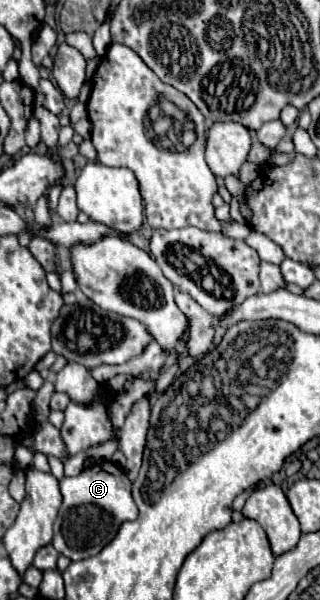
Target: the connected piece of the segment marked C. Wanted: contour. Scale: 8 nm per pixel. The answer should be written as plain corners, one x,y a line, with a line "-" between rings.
112,461
94,463
76,477
64,477
60,481
62,505
54,523
54,549
72,561
98,555
118,535
122,523
138,517
130,487
126,473

